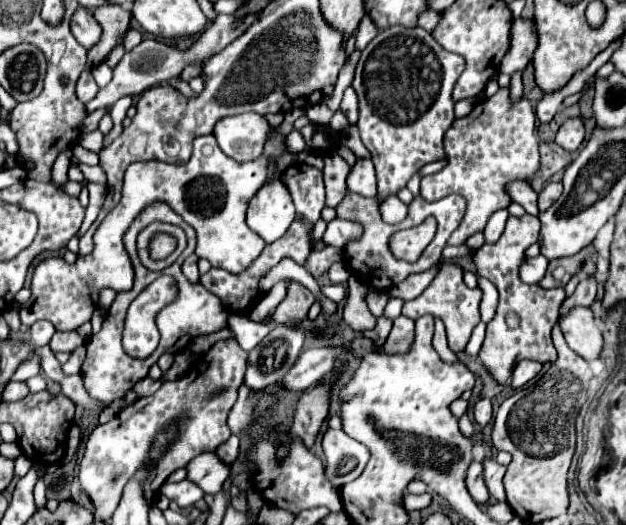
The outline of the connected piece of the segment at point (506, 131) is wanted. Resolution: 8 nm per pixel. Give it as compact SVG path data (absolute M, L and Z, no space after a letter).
M502 88L496 96L476 104L468 116L454 120L444 136L444 150L448 156L448 166L438 174L422 178L420 196L434 202L448 194L460 194L466 200L464 220L448 240L448 246L458 246L472 234L482 232L488 218L496 210L508 208L510 200L504 192L504 184L516 178L530 182L532 174L540 168L536 114L526 98L512 106L510 90Z

